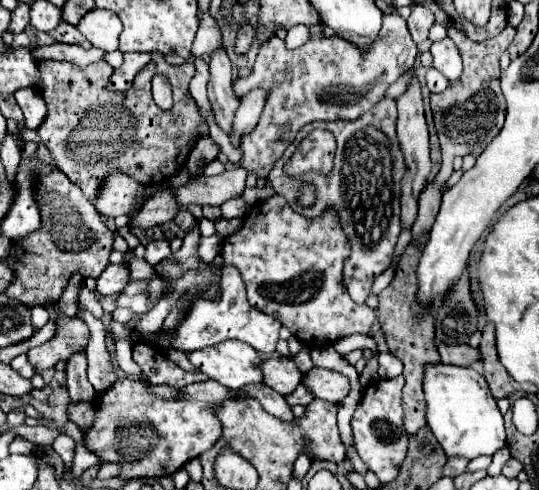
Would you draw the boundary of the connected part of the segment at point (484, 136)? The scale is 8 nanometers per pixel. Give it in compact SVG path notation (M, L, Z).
M507 27L491 40L485 40L481 44L469 44L469 38L455 28L448 28L447 35L459 48L463 58L463 76L457 82L451 82L451 86L443 94L431 94L431 110L435 118L437 136L441 142L442 162L439 173L433 183L428 183L423 194L419 196L418 212L411 230L413 240L419 240L435 222L435 216L439 212L442 194L440 187L446 183L454 172L453 158L475 154L479 156L485 146L499 134L505 120L505 100L499 88L499 58L512 43L516 34L516 28Z

